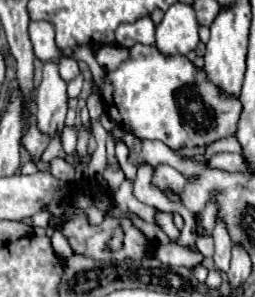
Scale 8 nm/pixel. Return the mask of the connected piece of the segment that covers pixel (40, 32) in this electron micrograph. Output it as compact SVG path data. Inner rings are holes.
M30 21L28 35L34 47L34 55L40 61L48 61L60 57L60 51L54 43L54 27L48 21Z

